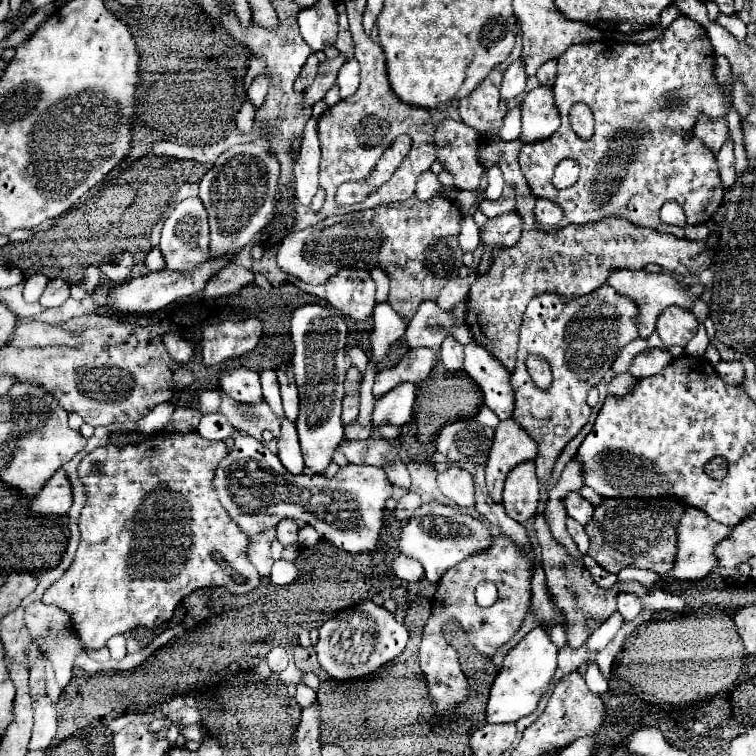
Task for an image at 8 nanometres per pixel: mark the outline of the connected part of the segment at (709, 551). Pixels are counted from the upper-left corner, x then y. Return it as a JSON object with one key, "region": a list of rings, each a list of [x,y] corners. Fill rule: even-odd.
{"region":[[[689,507],[685,511],[685,515],[681,517],[681,523],[679,523],[679,529],[677,529],[677,557],[675,557],[675,567],[669,575],[661,577],[653,571],[641,571],[637,567],[625,567],[619,571],[617,577],[631,577],[647,587],[661,587],[673,579],[679,579],[679,581],[685,581],[685,579],[703,579],[705,575],[709,575],[715,567],[719,567],[719,561],[717,561],[717,555],[713,553],[713,547],[717,547],[725,537],[729,537],[729,533],[733,531],[733,527],[729,525],[721,525],[717,521],[713,521],[705,511],[701,509],[693,509]]]}

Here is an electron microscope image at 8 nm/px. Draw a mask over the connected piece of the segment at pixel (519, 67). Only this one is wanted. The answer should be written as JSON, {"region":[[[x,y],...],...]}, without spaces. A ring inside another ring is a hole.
{"region":[[[517,59],[513,61],[507,71],[503,73],[503,83],[501,83],[501,95],[519,95],[525,91],[525,69],[523,63]]]}

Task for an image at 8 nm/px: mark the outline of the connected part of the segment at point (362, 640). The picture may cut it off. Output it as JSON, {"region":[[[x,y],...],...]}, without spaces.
{"region":[[[365,601],[353,605],[353,609],[345,609],[337,613],[337,617],[323,623],[319,629],[319,643],[317,643],[317,657],[323,669],[331,679],[337,681],[353,681],[367,677],[383,663],[395,659],[407,645],[409,629],[395,621],[393,613],[385,607],[375,605],[373,601]]]}

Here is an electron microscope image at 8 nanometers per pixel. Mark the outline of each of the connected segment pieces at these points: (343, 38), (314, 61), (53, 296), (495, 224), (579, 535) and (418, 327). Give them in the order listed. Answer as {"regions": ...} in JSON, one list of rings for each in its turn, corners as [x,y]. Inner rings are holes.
{"regions":[[[[345,13],[339,15],[339,37],[337,37],[337,41],[335,41],[335,47],[337,47],[347,59],[353,57],[353,41],[351,41],[351,31],[349,31],[347,15],[345,15]]],[[[313,53],[313,55],[309,55],[309,59],[307,59],[307,63],[303,65],[299,77],[295,79],[295,91],[301,93],[303,89],[307,89],[307,87],[313,83],[313,79],[315,79],[315,75],[317,75],[317,67],[319,67],[319,59],[317,59],[317,55]]],[[[53,279],[47,283],[39,303],[43,307],[59,307],[67,297],[69,297],[69,283],[65,283],[63,279]]],[[[515,211],[488,219],[486,225],[480,231],[480,237],[487,247],[485,247],[485,253],[483,253],[483,261],[479,265],[479,273],[485,273],[487,267],[489,267],[489,259],[491,259],[489,251],[495,245],[509,247],[509,243],[515,243],[519,239],[522,230],[523,221]]],[[[567,517],[567,531],[569,531],[569,535],[573,537],[573,541],[577,543],[579,551],[585,555],[587,549],[589,549],[589,537],[587,537],[583,525],[579,525],[573,517]]],[[[425,301],[419,305],[417,313],[407,325],[403,341],[409,347],[441,347],[444,338],[451,334],[459,343],[469,343],[473,339],[471,329],[466,323],[453,319],[451,311],[443,311],[435,301]]]]}

